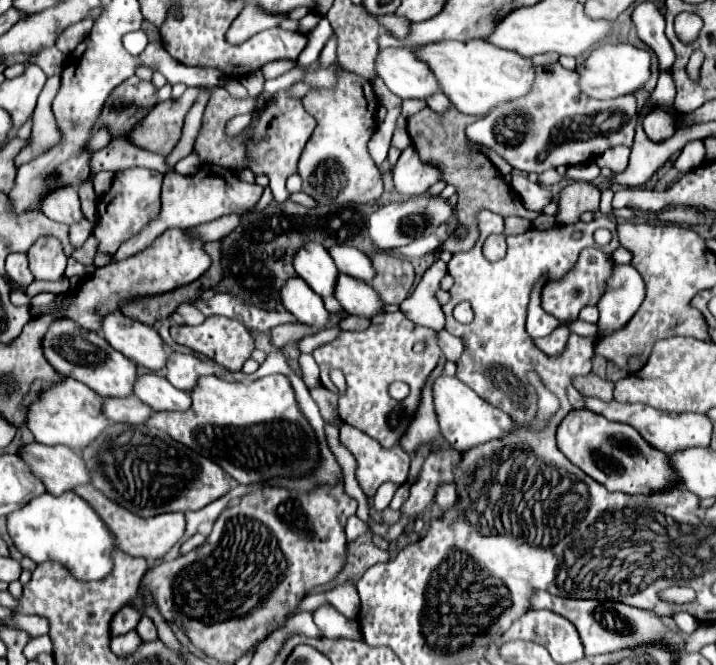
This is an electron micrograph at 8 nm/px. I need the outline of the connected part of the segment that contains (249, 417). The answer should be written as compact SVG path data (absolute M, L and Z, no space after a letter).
M275 374L259 378L251 384L225 382L217 376L201 376L195 390L191 390L193 404L185 412L153 412L145 422L167 432L173 440L189 446L191 450L207 456L219 464L233 480L239 484L267 484L273 478L303 478L317 470L321 462L319 442L315 440L315 430L307 424L307 418L299 412L293 386L287 376Z

